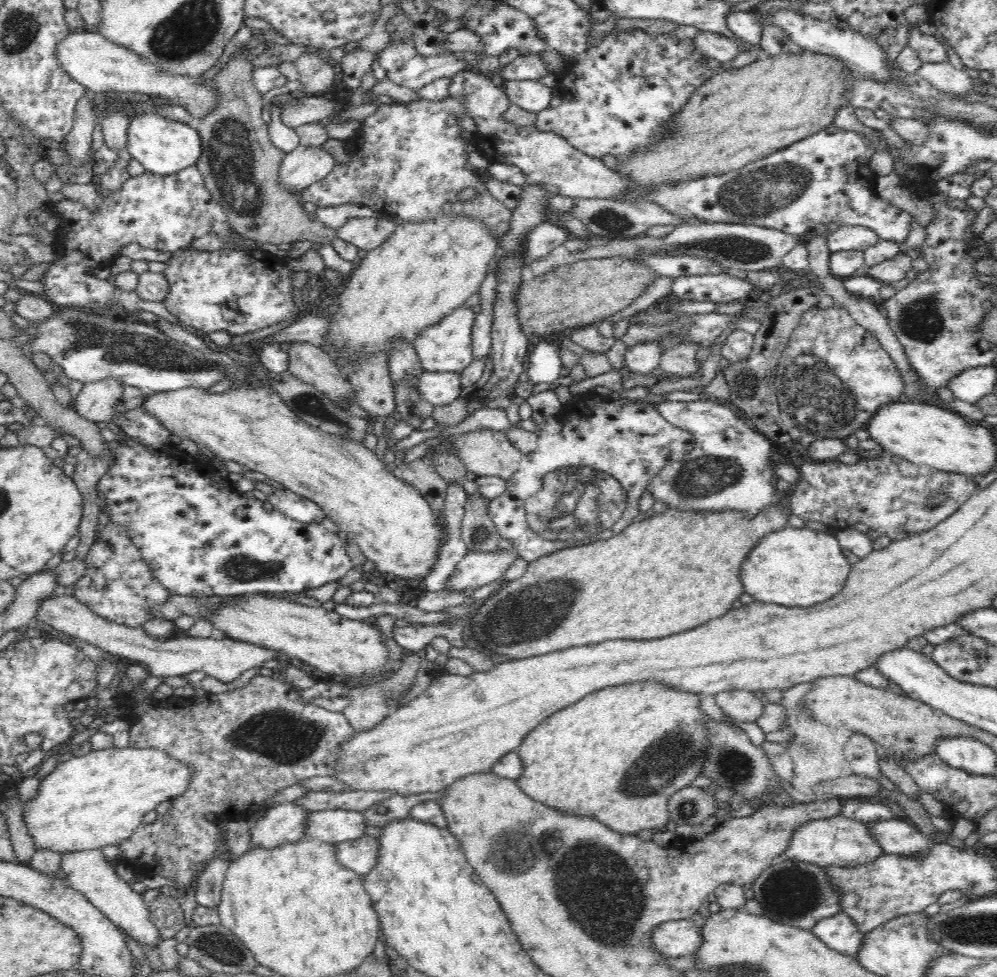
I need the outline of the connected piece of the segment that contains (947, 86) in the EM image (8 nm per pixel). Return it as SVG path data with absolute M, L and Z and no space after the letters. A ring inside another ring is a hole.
M948 61L922 62L918 76L928 80L934 88L947 94L968 94L976 88L974 79L966 72L956 69Z

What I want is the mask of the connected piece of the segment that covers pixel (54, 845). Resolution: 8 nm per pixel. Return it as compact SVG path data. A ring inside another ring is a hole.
M113 747L91 751L60 763L40 780L36 796L28 800L23 808L24 822L36 849L50 849L64 854L118 845L134 834L147 813L156 811L162 802L172 802L176 796L182 796L188 790L190 780L192 771L186 763L157 748Z

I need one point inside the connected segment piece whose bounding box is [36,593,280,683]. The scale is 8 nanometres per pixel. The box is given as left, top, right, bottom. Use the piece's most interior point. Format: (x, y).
(224, 659)

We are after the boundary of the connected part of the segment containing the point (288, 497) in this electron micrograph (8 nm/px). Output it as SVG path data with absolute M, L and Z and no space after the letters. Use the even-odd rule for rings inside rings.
M274 489L267 500L275 509L284 513L284 516L302 523L320 523L324 520L324 511L314 501L295 492L284 489Z

